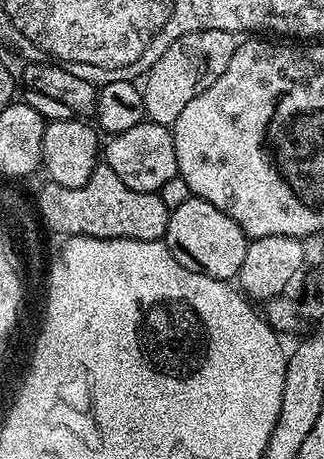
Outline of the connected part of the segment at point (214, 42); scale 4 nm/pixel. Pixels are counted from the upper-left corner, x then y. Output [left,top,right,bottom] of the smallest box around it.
[142,29,226,127]

